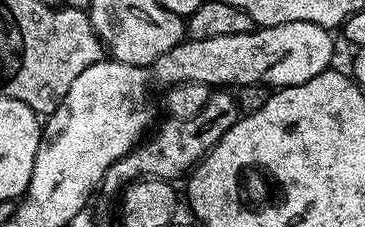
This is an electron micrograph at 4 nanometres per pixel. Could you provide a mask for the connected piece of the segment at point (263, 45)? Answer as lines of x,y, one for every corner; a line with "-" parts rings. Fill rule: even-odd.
296,20
295,22
283,22
282,24
275,25
274,28
262,28
260,26
254,27
252,32
243,32
239,34
219,34
217,38
186,38
180,40
175,46
171,46
169,50
162,53
157,60
153,61
151,65
151,71
154,72
155,75
158,76
159,79
165,80
164,82
180,82
182,80
199,80
202,82
214,82
213,80
218,80
218,85
221,86
229,86
229,83
234,80
234,85
240,86
245,84
263,84
265,86
271,86
274,89
279,88
290,88
291,86
297,86
302,84
303,82
310,80
315,76
315,74
319,74
320,72
326,71
330,67
329,64
333,60
333,40
331,37
330,29
328,28
320,28
317,24
312,24
311,22
299,22

